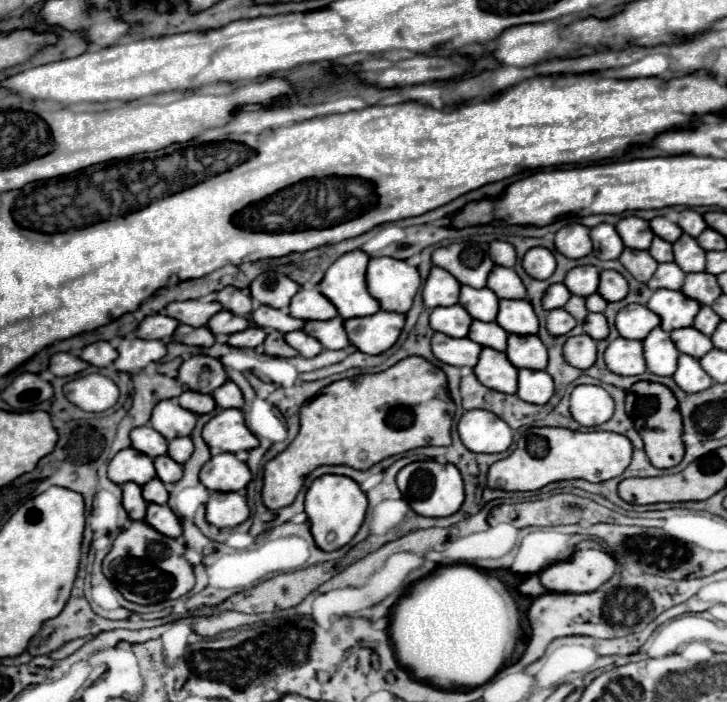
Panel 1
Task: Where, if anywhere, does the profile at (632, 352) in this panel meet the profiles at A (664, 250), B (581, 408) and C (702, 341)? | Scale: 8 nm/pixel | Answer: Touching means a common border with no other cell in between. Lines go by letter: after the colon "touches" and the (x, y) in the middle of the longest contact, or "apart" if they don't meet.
A: apart
B: apart
C: apart

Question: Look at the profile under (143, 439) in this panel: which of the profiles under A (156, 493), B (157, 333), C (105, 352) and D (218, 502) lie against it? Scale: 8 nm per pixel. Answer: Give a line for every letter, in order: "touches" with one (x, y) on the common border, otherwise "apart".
A: apart
B: apart
C: apart
D: apart

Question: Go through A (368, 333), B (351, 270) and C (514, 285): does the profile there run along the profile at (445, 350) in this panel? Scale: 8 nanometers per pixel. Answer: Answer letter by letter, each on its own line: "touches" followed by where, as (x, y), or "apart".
A: apart
B: apart
C: apart

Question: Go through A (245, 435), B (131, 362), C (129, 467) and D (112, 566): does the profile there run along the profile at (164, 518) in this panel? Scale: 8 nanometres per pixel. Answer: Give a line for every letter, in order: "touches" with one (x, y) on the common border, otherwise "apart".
A: apart
B: apart
C: apart
D: touches (160, 531)

